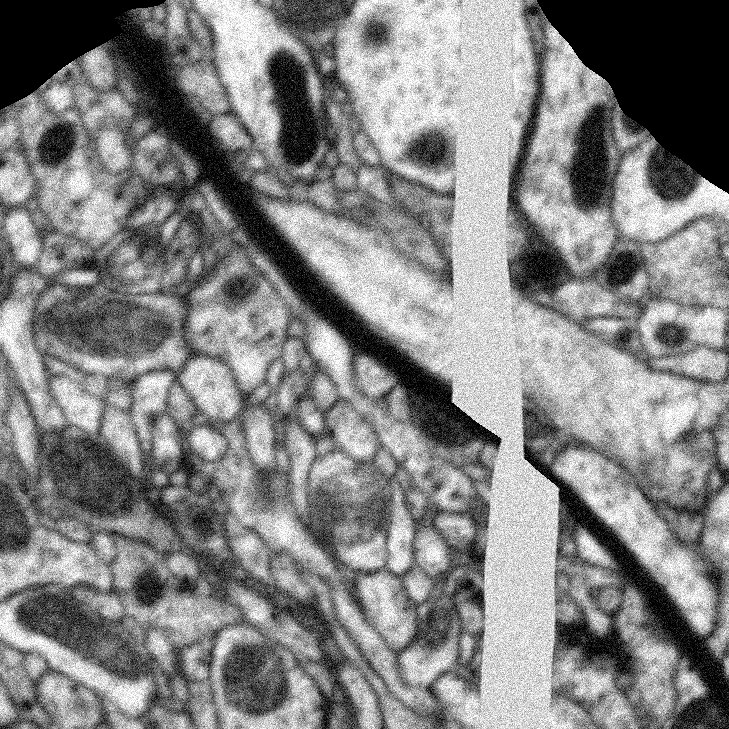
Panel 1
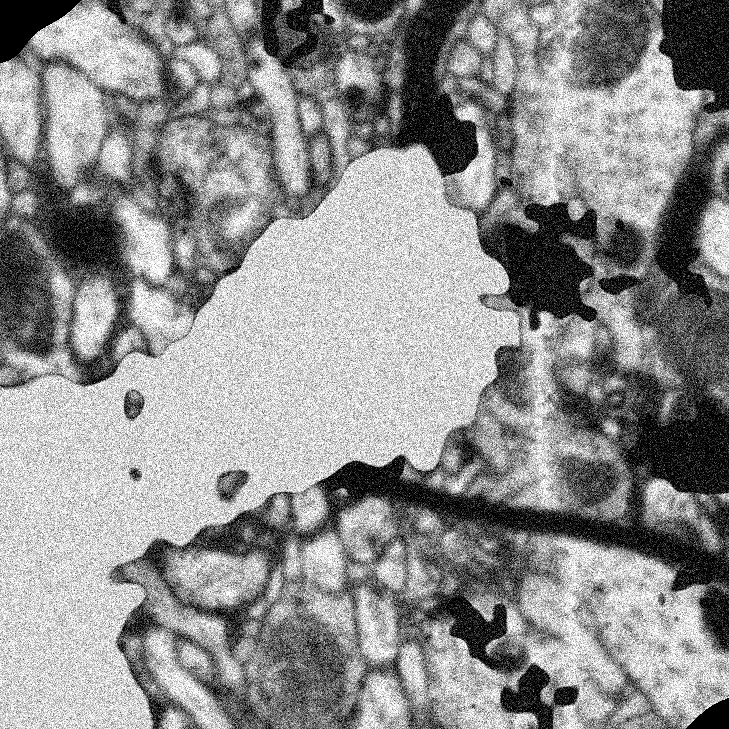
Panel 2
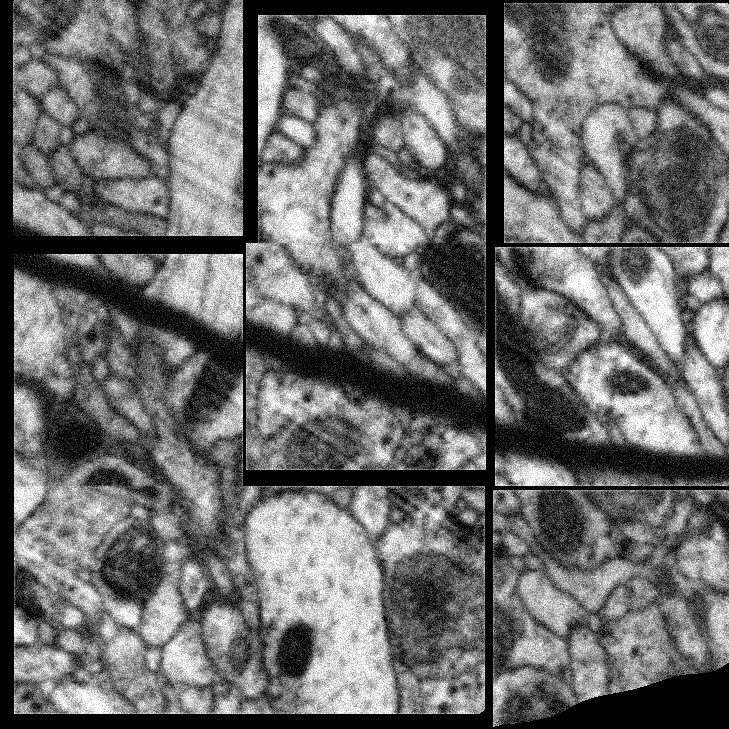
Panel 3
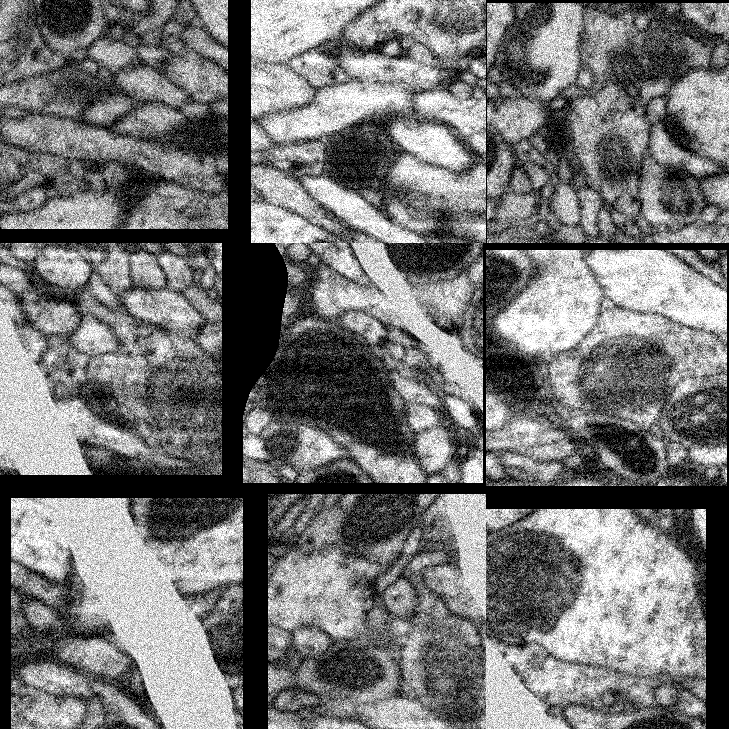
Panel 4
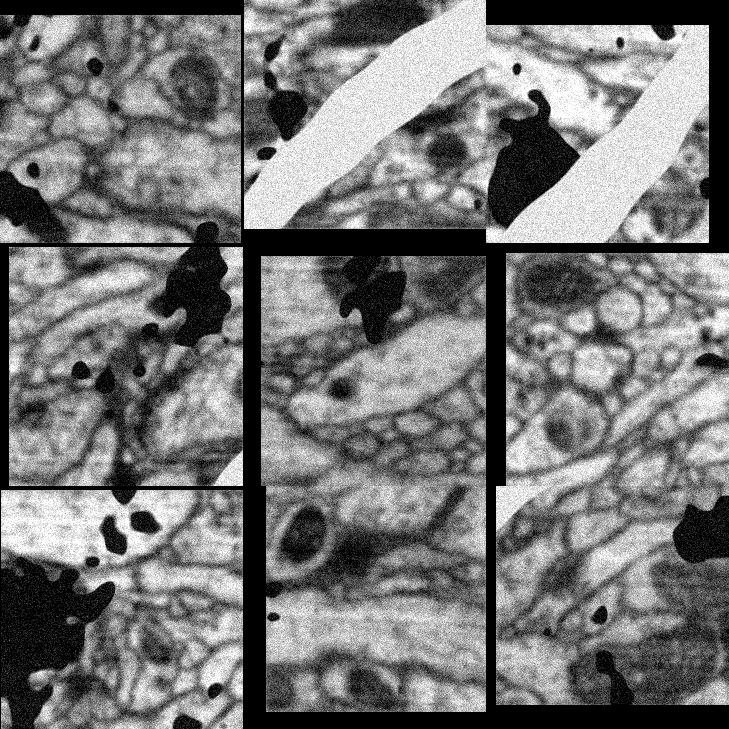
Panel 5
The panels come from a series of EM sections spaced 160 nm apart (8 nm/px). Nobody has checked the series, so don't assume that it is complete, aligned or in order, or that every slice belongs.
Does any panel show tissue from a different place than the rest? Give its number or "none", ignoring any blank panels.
none

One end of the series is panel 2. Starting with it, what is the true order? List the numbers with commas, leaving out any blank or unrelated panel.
2, 4, 3, 5, 1

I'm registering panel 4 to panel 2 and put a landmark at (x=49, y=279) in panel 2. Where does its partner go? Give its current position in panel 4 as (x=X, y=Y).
(x=409, y=183)

